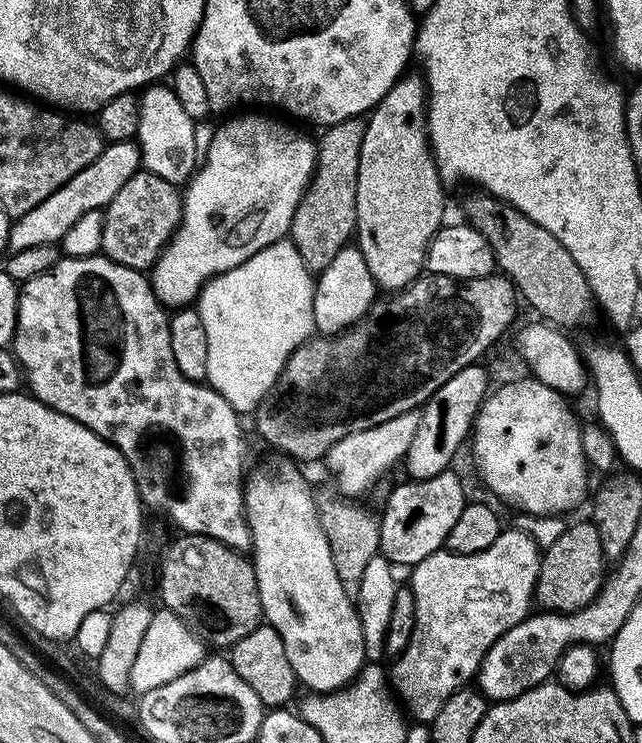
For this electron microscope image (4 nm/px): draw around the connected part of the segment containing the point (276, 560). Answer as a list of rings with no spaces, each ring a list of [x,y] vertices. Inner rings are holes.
[[[284,462],[288,464],[276,464],[273,468],[268,468],[265,472],[256,472],[247,477],[245,486],[244,486],[244,516],[248,520],[248,529],[250,530],[250,534],[252,535],[252,547],[250,549],[250,559],[252,561],[252,565],[256,568],[256,577],[258,578],[258,594],[262,598],[262,610],[264,611],[264,620],[269,626],[271,626],[274,630],[278,630],[278,638],[282,638],[282,646],[286,646],[286,658],[290,658],[290,666],[294,666],[294,674],[296,675],[297,681],[301,685],[304,684],[309,693],[333,693],[339,691],[341,688],[348,687],[349,684],[355,679],[355,677],[359,674],[362,667],[364,667],[366,663],[366,649],[364,646],[364,635],[362,634],[362,626],[360,625],[360,614],[357,608],[357,605],[354,603],[353,597],[349,596],[348,591],[342,586],[342,582],[338,582],[338,570],[334,570],[334,558],[330,558],[330,542],[326,542],[326,534],[322,530],[322,522],[318,518],[318,510],[316,509],[316,497],[314,495],[314,488],[311,488],[310,485],[304,481],[304,476],[299,472],[297,465],[292,462]]]

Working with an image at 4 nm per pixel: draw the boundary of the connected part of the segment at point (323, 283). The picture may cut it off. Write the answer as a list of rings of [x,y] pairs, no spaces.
[[[345,246],[338,250],[330,266],[323,268],[315,277],[315,282],[314,322],[316,332],[322,336],[335,336],[343,332],[361,320],[378,299],[378,289],[370,274],[370,266],[366,266],[366,258],[362,258],[360,249],[355,246]]]

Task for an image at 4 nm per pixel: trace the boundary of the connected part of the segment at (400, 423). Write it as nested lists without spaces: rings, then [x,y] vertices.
[[[419,411],[398,414],[398,418],[390,418],[390,422],[382,422],[378,426],[370,426],[366,430],[358,430],[354,434],[346,434],[334,446],[330,446],[326,457],[326,465],[332,471],[334,487],[341,496],[360,498],[367,488],[372,488],[380,478],[392,467],[399,465],[410,450],[410,441],[418,431]]]

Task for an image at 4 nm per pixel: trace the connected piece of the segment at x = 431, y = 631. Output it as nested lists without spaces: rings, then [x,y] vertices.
[[[519,530],[501,531],[500,536],[486,550],[478,554],[459,556],[447,550],[430,554],[411,569],[410,587],[414,598],[416,621],[414,634],[404,653],[395,657],[393,668],[390,668],[390,684],[398,697],[399,703],[406,709],[407,715],[413,716],[416,722],[431,722],[434,714],[454,694],[454,690],[465,687],[480,671],[480,663],[485,654],[518,622],[525,620],[533,611],[536,594],[536,579],[542,548]]]

